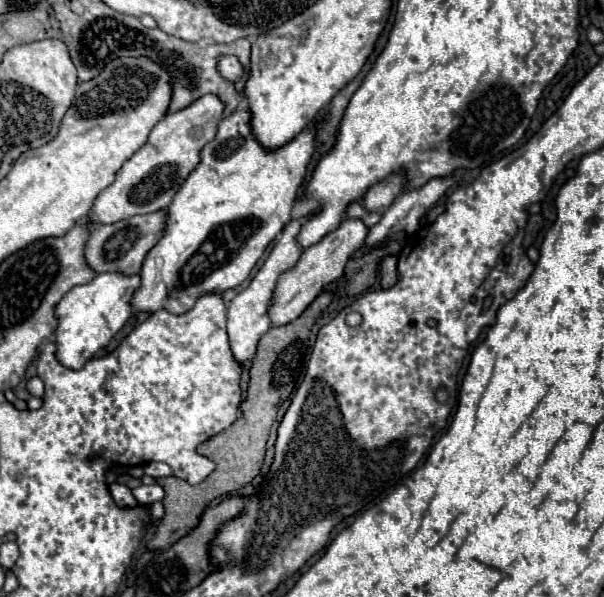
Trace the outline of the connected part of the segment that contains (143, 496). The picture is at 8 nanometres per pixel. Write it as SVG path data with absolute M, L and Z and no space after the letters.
M140 485L134 487L132 493L140 505L152 505L156 501L162 501L164 497L164 489L160 485Z

